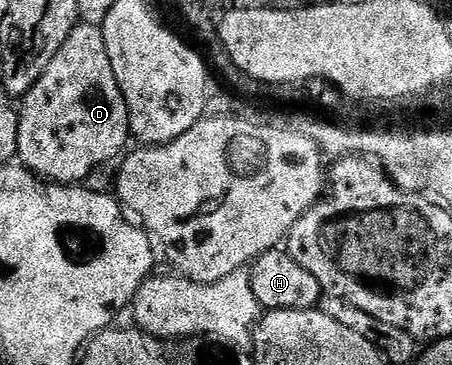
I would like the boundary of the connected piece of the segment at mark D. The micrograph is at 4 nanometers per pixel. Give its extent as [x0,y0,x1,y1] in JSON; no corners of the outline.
[17,22,132,186]

